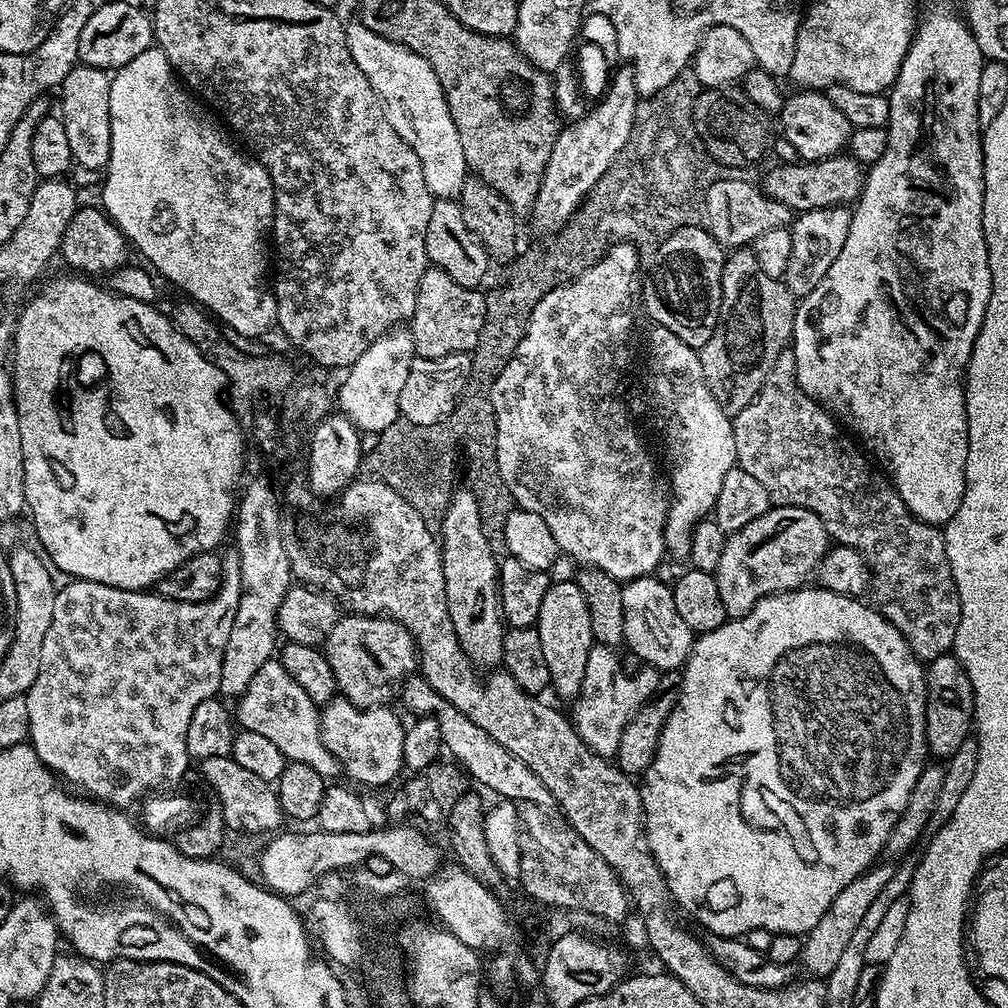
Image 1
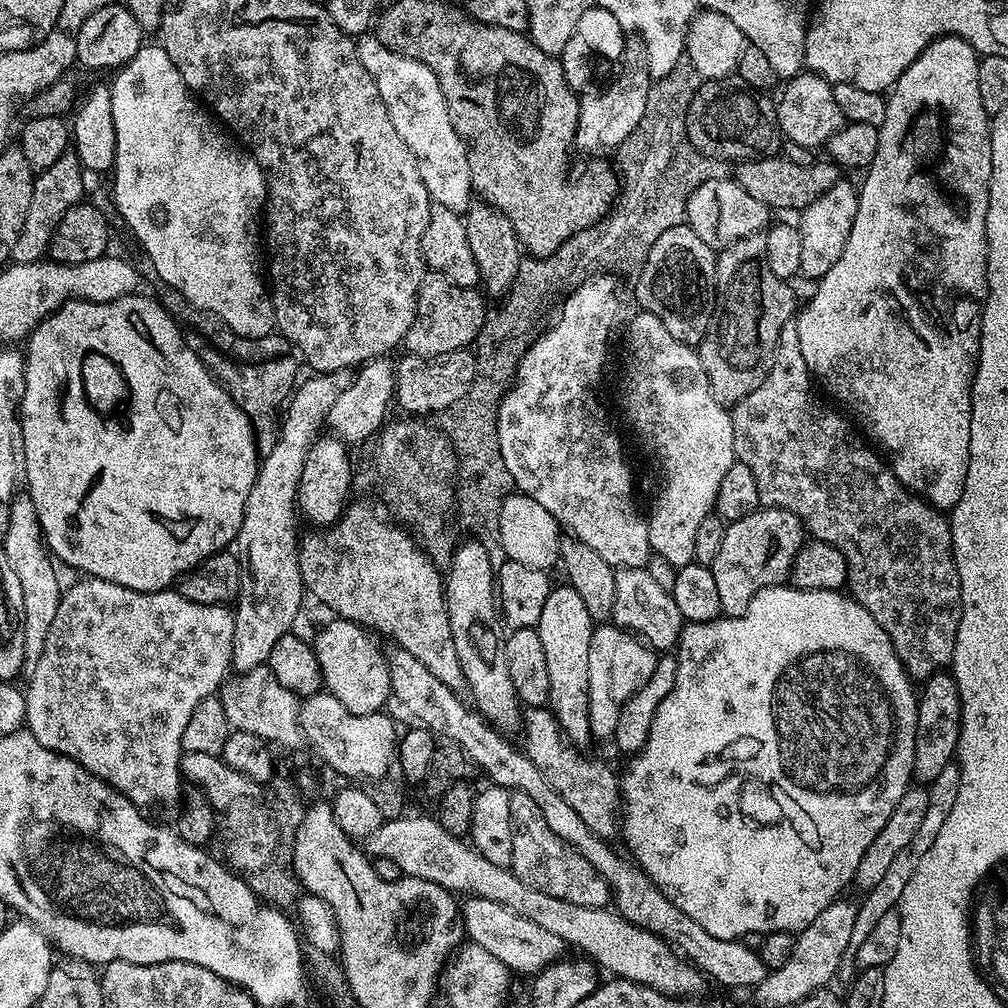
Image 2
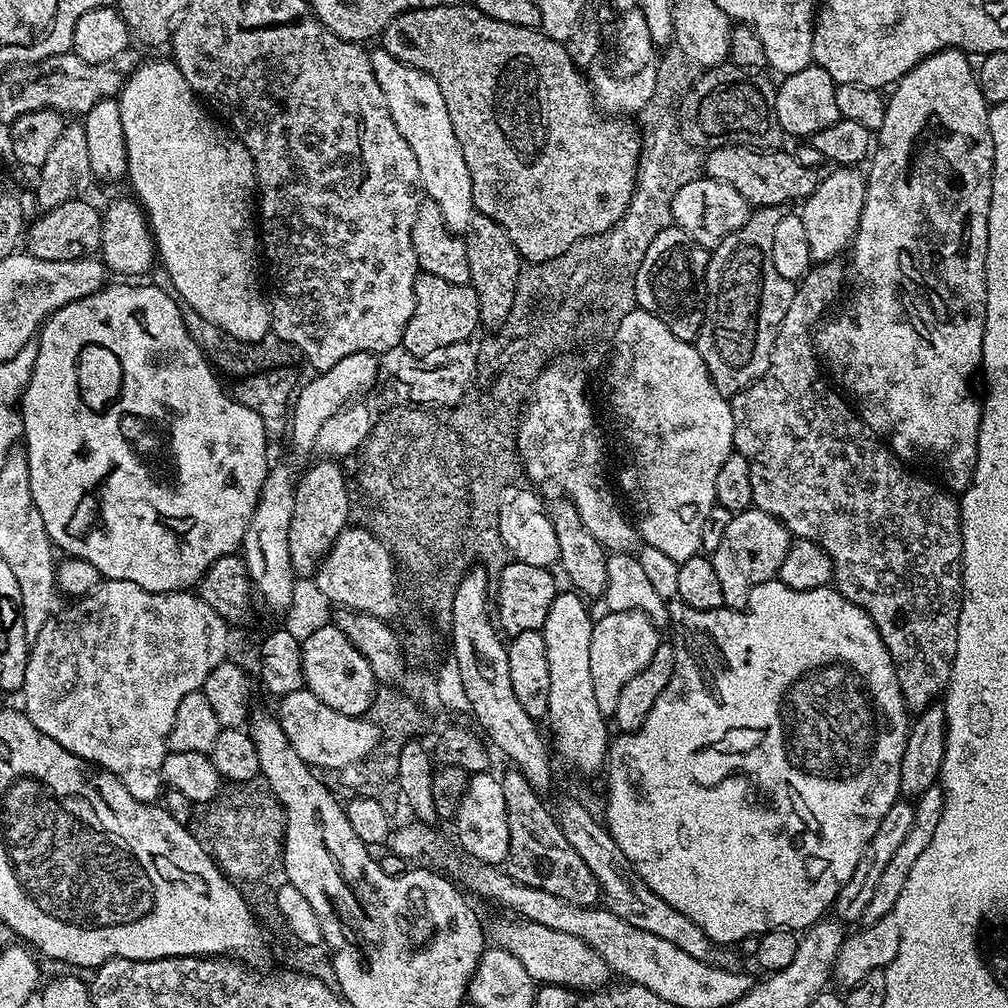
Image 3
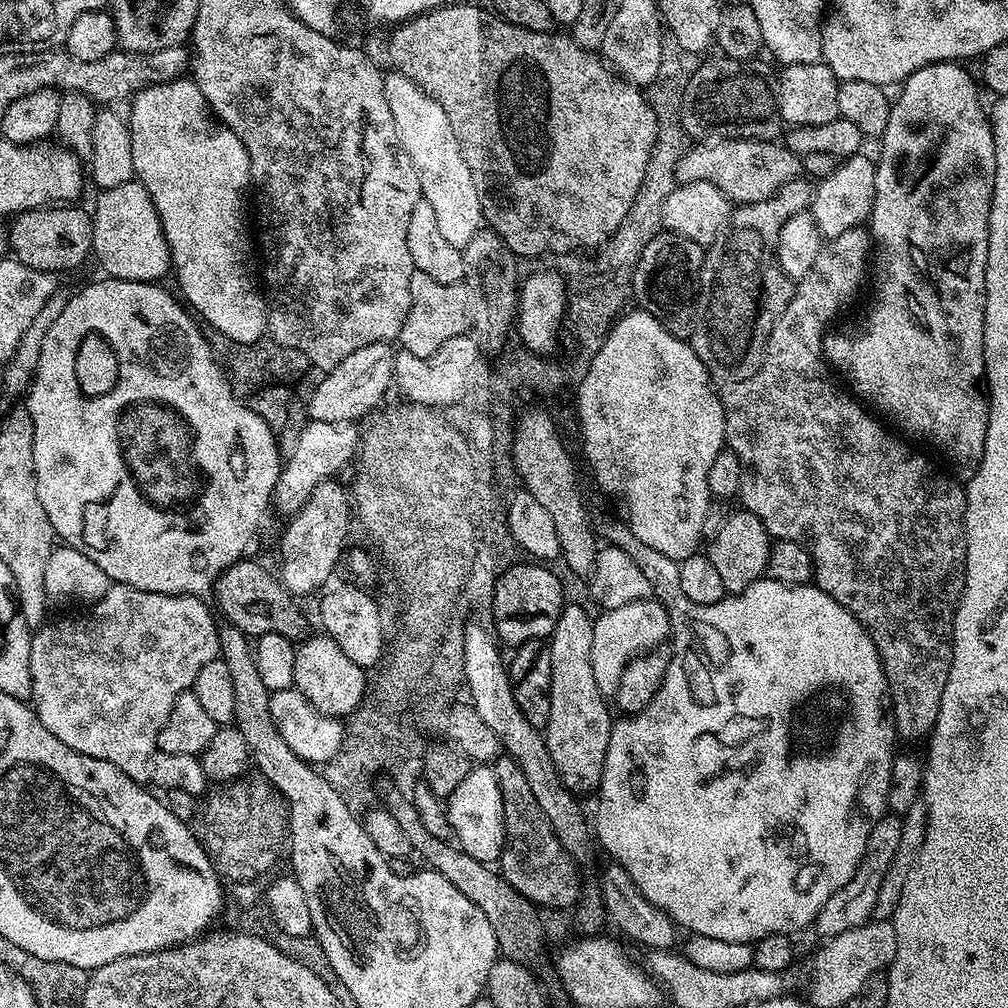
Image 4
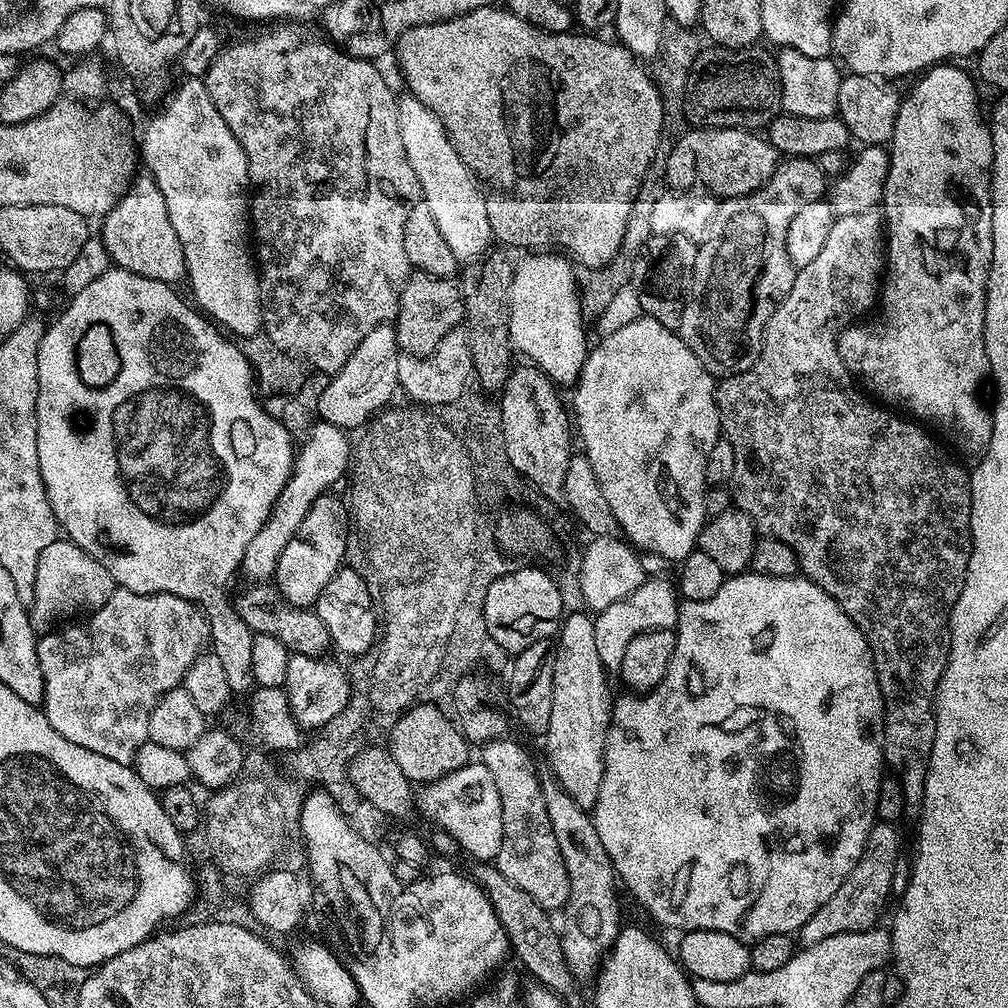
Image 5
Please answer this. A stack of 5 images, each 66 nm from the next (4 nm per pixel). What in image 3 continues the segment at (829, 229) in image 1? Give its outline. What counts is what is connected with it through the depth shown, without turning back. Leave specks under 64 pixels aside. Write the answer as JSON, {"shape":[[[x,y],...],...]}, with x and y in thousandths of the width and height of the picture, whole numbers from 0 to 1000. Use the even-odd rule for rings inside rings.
{"shape":[[[829,165],[824,168],[822,175],[818,174],[811,187],[796,199],[792,206],[792,212],[796,216],[796,224],[800,227],[800,236],[804,240],[804,252],[807,259],[816,260],[832,255],[833,249],[840,247],[853,227],[855,216],[855,204],[859,200],[859,188],[861,180],[858,172],[849,165]]]}

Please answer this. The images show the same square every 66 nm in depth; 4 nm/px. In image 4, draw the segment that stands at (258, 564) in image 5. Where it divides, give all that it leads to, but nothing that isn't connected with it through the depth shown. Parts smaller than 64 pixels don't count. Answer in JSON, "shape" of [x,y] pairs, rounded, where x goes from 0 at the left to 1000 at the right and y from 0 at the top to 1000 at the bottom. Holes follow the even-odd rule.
{"shape":[[[307,416],[304,421],[290,444],[290,449],[287,452],[285,449],[281,457],[272,489],[273,503],[278,503],[286,514],[294,511],[295,506],[304,498],[304,494],[312,490],[312,486],[320,476],[336,473],[336,468],[344,460],[346,463],[350,459],[357,443],[358,426],[352,420]]]}

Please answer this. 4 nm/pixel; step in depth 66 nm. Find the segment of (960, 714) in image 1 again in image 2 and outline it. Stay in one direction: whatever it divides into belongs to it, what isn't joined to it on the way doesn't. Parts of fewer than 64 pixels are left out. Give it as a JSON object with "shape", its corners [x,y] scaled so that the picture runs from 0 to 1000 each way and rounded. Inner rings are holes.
{"shape":[[[939,666],[928,667],[916,676],[909,692],[909,731],[907,732],[907,760],[905,769],[920,780],[940,757],[948,754],[948,741],[952,731],[952,689],[948,675]]]}

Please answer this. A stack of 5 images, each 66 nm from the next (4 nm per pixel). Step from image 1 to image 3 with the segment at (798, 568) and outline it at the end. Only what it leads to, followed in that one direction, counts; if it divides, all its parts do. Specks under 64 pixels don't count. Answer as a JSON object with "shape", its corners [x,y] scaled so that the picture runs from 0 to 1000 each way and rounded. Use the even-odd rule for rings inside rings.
{"shape":[[[747,502],[738,508],[729,509],[712,546],[704,550],[706,561],[712,569],[712,578],[716,580],[718,602],[735,605],[741,603],[742,590],[744,585],[748,585],[748,581],[771,574],[776,554],[780,554],[780,546],[786,541],[787,535],[786,529],[775,516],[760,510],[755,504]]]}

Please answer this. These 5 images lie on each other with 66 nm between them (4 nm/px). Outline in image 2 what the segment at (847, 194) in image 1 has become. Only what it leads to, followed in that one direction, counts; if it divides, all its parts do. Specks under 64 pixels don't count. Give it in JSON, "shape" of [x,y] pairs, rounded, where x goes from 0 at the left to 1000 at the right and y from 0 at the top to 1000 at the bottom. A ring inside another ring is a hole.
{"shape":[[[762,153],[757,157],[747,157],[731,162],[728,177],[752,200],[756,200],[764,208],[770,206],[790,206],[797,208],[804,200],[815,196],[823,185],[827,185],[829,180],[834,178],[835,171],[830,164],[824,161],[811,161],[805,163],[803,167],[791,165],[789,161],[779,159],[777,154]]]}

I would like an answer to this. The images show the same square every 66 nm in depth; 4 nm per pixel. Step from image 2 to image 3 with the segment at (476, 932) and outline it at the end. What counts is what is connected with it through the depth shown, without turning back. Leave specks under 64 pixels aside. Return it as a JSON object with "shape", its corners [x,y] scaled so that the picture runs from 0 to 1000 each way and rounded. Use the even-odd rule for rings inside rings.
{"shape":[[[504,911],[486,921],[486,933],[491,939],[502,942],[522,958],[522,966],[536,976],[557,976],[560,980],[583,986],[595,982],[604,975],[605,961],[592,944],[585,942],[577,931],[558,927],[558,923],[546,923],[546,919],[534,919],[534,915]]]}

